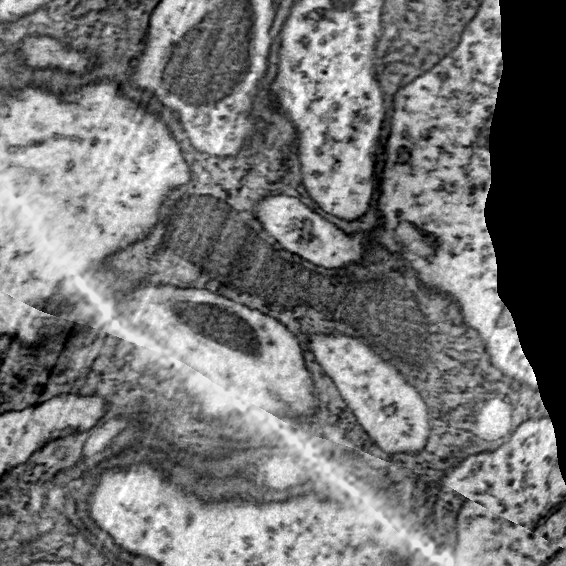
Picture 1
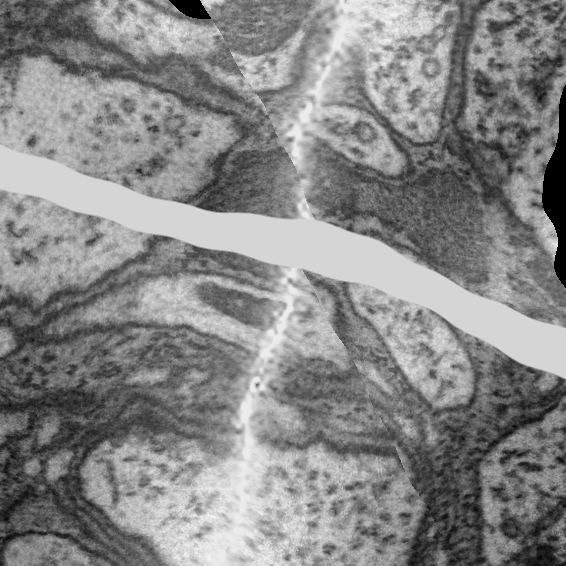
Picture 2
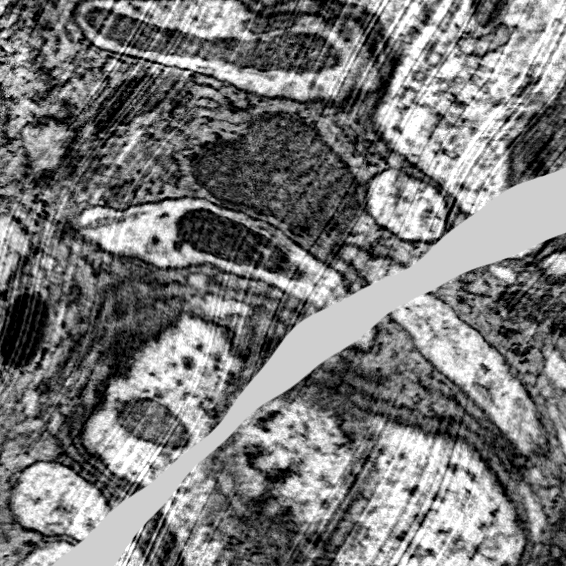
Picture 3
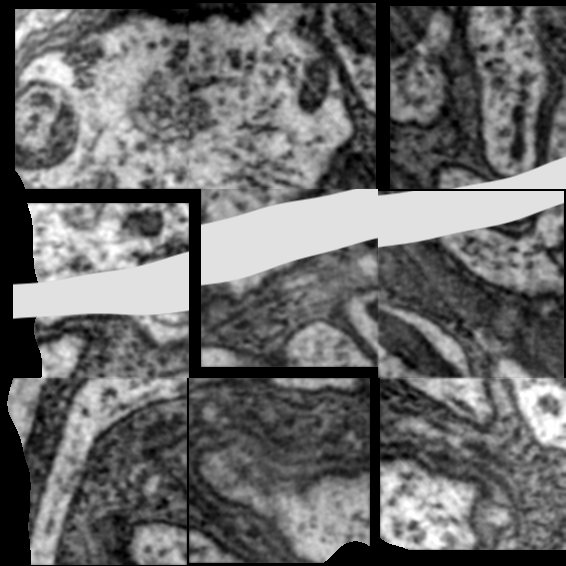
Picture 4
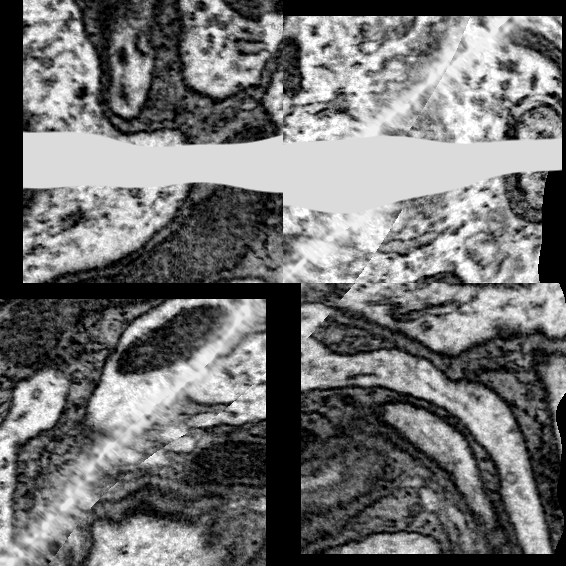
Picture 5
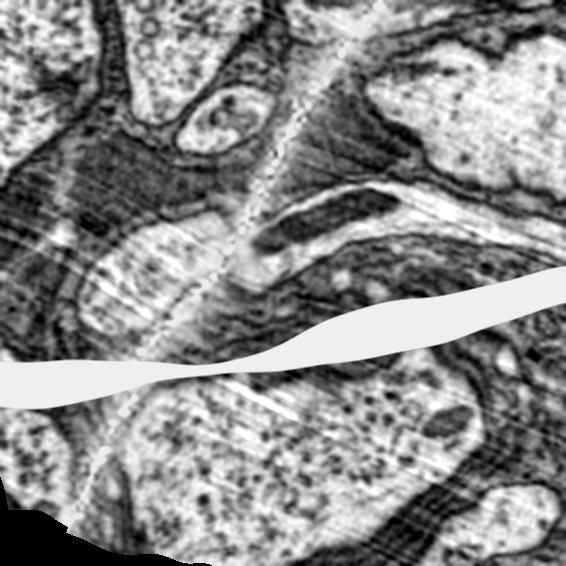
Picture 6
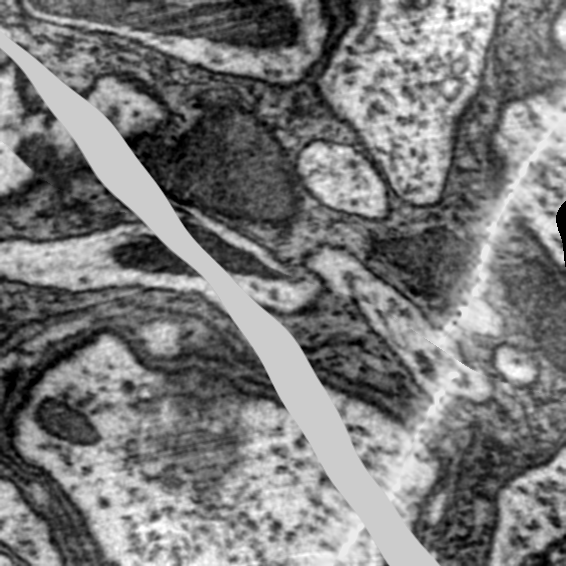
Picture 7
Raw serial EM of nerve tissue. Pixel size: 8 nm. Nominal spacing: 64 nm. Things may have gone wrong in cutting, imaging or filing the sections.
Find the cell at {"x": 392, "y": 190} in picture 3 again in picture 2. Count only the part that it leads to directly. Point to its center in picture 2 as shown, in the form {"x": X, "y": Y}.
{"x": 354, "y": 133}

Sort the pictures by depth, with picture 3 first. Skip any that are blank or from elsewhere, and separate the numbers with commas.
3, 7, 6, 2, 1, 4, 5

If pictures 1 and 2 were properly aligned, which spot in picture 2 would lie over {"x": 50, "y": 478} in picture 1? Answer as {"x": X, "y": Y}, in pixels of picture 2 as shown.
{"x": 51, "y": 459}

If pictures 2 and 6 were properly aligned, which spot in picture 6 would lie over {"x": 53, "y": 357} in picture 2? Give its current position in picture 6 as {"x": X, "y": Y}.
{"x": 494, "y": 255}

